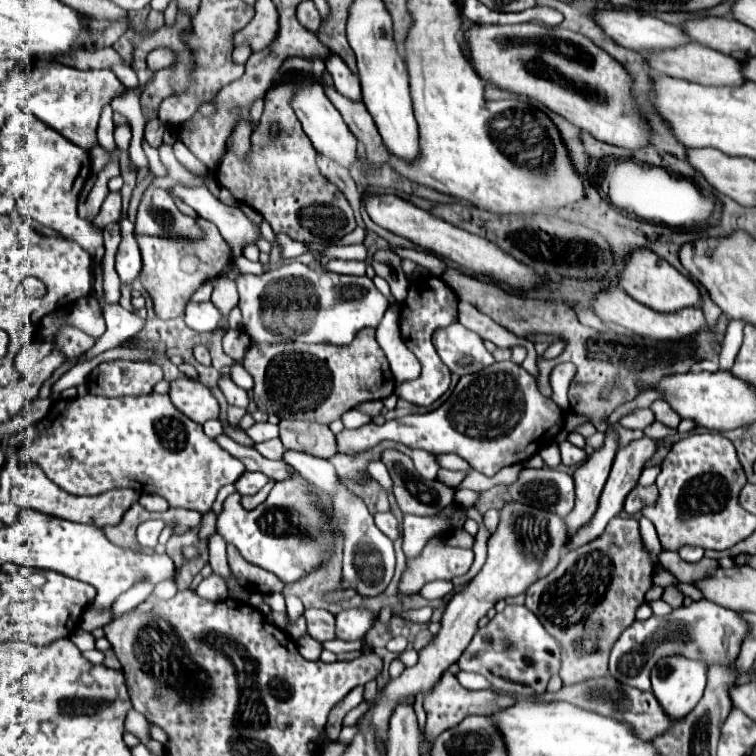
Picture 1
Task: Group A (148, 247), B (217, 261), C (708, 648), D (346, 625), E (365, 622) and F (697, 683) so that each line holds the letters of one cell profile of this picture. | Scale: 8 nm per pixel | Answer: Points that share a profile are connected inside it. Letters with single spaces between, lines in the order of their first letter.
A B
C
D E
F

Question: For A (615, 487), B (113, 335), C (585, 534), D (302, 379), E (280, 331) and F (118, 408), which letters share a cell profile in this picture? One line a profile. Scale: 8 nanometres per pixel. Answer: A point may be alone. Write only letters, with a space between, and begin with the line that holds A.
A C
B
D
E
F

